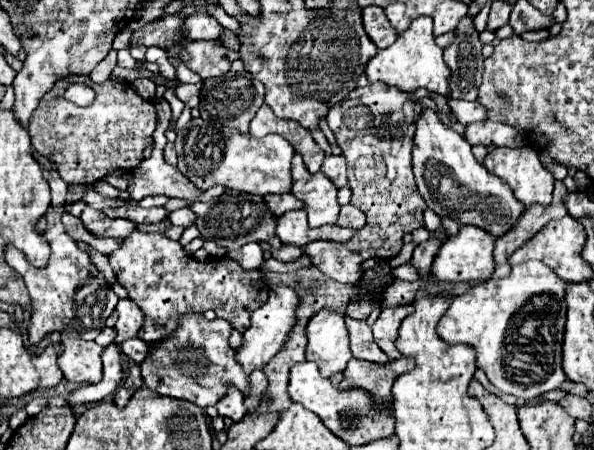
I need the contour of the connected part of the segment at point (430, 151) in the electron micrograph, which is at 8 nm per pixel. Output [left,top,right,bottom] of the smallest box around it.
[412,107,524,237]

